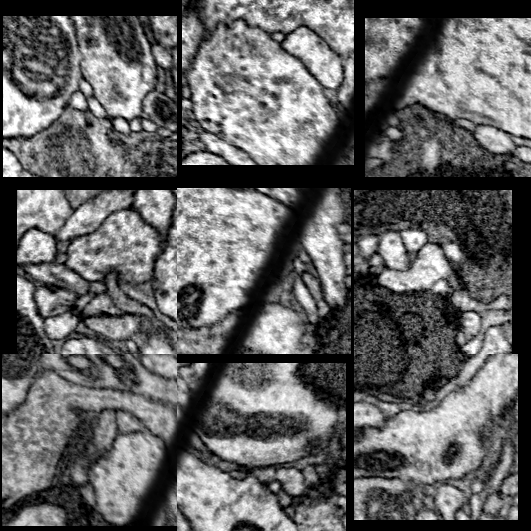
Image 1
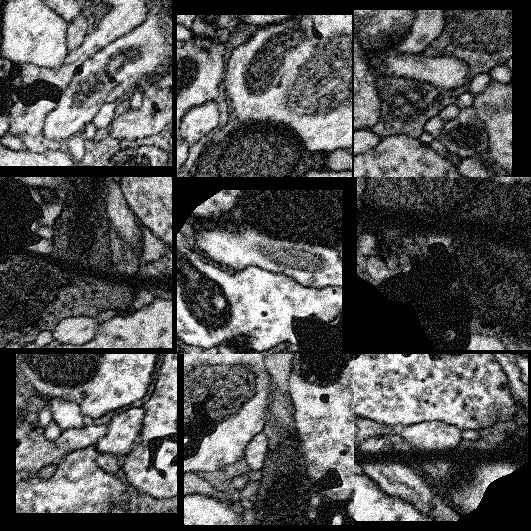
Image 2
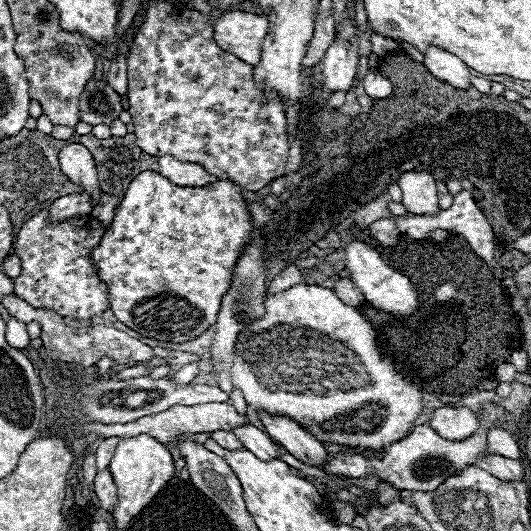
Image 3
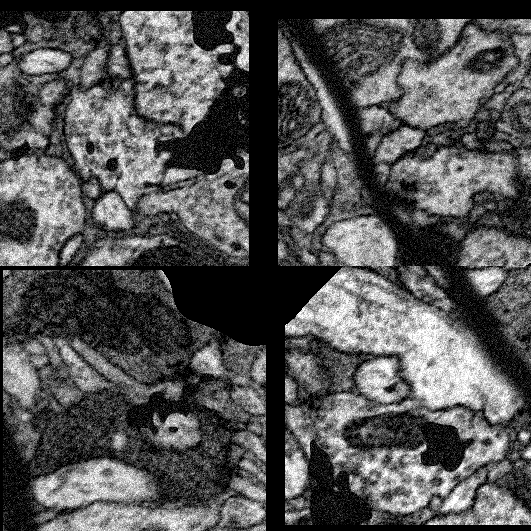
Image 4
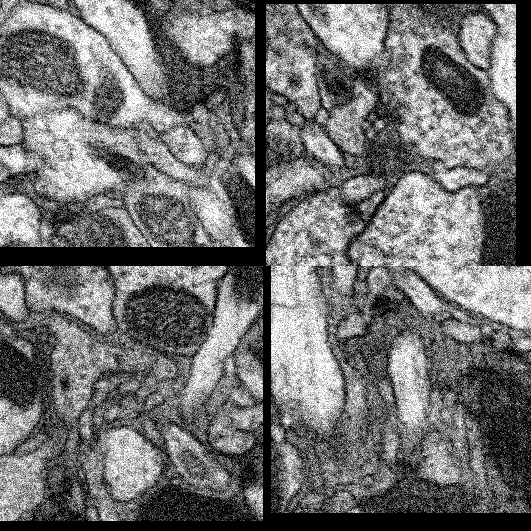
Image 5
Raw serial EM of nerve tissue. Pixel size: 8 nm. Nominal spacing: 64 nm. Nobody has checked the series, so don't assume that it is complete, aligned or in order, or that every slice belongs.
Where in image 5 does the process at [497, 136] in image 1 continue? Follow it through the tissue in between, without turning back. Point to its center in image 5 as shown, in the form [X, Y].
[409, 283]

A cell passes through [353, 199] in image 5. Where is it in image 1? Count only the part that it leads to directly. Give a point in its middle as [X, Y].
[86, 220]

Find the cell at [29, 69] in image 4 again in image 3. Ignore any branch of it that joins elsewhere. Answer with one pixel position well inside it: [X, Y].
[77, 162]

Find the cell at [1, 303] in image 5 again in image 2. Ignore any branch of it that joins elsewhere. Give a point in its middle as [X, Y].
[122, 436]

